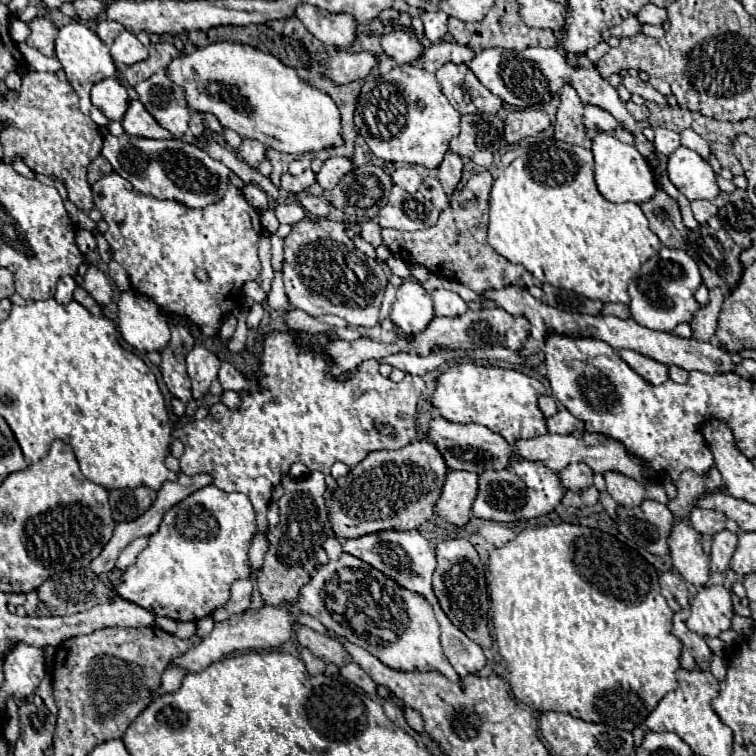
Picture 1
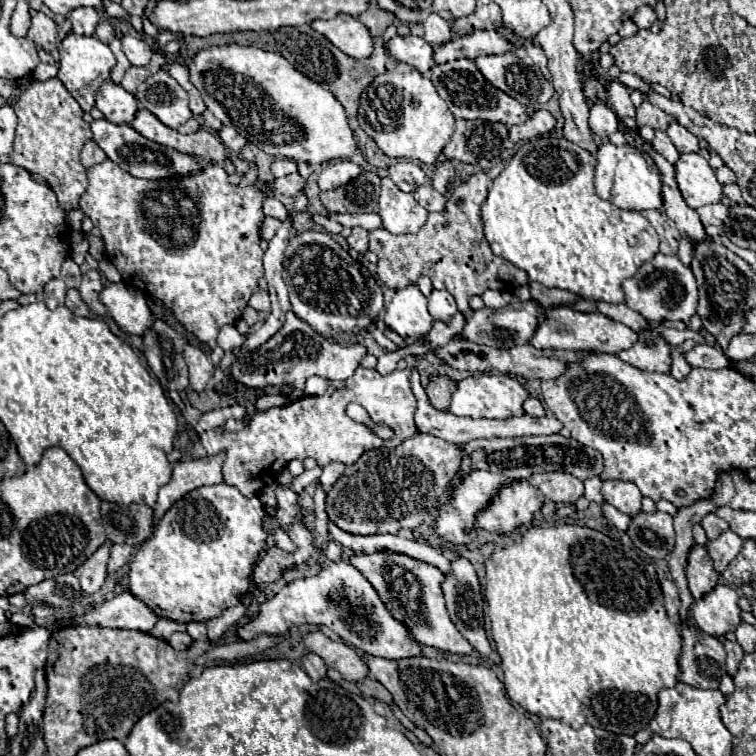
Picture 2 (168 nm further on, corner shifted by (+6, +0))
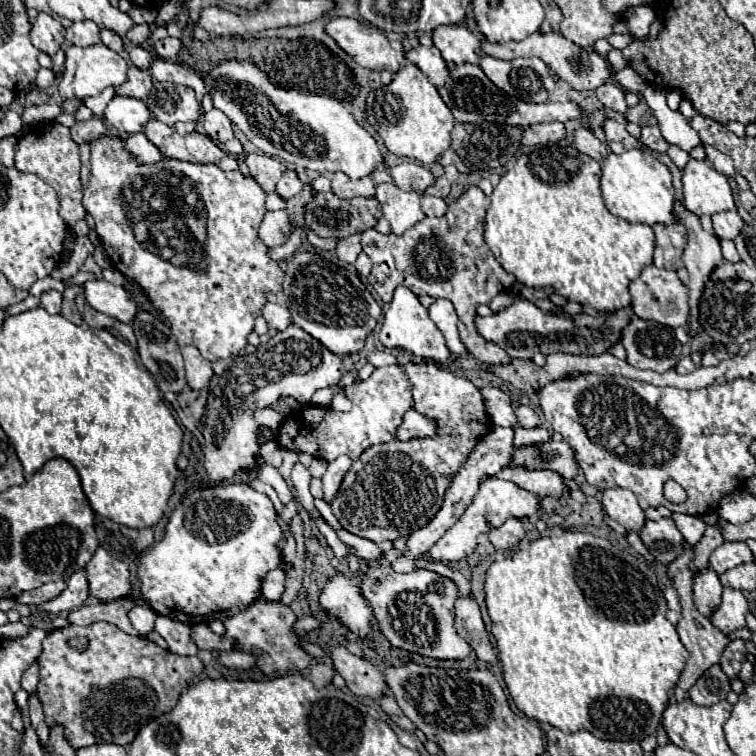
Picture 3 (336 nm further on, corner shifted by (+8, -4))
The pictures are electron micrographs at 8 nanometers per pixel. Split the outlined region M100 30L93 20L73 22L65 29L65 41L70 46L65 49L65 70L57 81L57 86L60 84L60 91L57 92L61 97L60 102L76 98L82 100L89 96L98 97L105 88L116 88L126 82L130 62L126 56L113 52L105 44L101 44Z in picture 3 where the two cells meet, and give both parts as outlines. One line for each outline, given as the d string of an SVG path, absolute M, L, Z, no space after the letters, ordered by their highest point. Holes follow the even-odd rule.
M93 20L73 22L65 29L65 41L78 47L94 46L101 43L100 27Z
M94 44L94 46L78 47L70 45L65 49L65 70L58 77L57 86L60 84L60 91L57 95L61 101L70 99L82 100L86 97L98 97L105 88L120 86L126 82L127 72L130 67L128 58L107 48L105 44Z

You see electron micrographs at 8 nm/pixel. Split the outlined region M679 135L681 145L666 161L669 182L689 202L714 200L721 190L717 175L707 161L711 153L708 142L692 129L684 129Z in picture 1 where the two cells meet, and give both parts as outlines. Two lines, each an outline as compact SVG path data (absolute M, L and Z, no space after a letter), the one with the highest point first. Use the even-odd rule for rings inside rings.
M684 129L679 135L682 146L685 146L685 148L689 150L694 150L701 158L708 159L711 150L708 142L706 142L702 136L698 135L697 132L694 132L692 129Z
M680 145L666 161L669 182L684 194L689 202L712 201L721 192L717 175L707 159L701 158L694 150Z

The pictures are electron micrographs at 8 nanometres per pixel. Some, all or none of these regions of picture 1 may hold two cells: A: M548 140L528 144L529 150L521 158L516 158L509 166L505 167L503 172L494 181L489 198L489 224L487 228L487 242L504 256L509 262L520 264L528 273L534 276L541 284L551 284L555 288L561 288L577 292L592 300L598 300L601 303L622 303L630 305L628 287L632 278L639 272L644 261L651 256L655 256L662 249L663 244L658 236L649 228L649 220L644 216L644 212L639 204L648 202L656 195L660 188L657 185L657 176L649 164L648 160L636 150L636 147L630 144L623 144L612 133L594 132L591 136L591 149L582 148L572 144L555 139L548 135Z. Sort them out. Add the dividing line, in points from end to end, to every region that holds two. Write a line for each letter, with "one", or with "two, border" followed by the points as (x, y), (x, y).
A: two, border (591, 149), (594, 161), (594, 180), (597, 189), (610, 201), (633, 201), (638, 204)

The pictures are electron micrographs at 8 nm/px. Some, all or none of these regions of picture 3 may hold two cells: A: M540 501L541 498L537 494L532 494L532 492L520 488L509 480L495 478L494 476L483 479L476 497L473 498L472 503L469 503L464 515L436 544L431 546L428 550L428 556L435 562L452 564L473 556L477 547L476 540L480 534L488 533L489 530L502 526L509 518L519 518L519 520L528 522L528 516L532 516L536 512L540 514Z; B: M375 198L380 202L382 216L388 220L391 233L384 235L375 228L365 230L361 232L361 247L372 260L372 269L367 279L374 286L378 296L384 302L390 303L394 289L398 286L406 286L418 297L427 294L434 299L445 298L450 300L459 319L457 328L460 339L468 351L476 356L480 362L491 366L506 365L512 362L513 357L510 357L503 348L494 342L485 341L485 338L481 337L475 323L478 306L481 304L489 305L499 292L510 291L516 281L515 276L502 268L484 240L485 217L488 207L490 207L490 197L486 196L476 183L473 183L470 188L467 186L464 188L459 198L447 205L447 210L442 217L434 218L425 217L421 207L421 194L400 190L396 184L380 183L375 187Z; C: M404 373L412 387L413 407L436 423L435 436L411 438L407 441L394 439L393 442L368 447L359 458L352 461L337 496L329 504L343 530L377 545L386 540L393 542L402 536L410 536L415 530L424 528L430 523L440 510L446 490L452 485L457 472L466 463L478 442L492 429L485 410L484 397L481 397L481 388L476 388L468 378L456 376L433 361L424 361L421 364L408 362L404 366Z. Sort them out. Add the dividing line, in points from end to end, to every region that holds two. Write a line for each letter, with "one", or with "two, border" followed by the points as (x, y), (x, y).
A: one
B: two, border (424, 216), (402, 233), (391, 233)
C: one

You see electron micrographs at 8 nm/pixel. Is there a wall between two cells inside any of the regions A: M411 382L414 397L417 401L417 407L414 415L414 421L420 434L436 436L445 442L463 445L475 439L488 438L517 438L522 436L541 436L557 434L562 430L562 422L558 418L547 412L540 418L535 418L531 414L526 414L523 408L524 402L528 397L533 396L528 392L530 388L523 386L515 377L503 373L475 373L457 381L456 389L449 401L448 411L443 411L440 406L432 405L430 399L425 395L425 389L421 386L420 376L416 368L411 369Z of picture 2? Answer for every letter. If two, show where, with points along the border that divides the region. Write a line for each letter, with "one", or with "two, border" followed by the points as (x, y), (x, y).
A: two, border (448, 411), (459, 416), (495, 419), (507, 419), (525, 413)

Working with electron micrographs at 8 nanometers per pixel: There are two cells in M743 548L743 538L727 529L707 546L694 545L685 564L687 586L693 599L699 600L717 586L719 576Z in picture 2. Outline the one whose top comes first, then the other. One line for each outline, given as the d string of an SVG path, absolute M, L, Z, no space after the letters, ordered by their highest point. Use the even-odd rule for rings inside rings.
M727 529L718 538L707 543L705 548L712 559L713 568L718 575L721 575L730 562L738 556L743 548L743 538L737 536L735 532Z
M694 545L688 551L685 564L687 586L693 599L699 600L717 586L719 576L705 547Z

